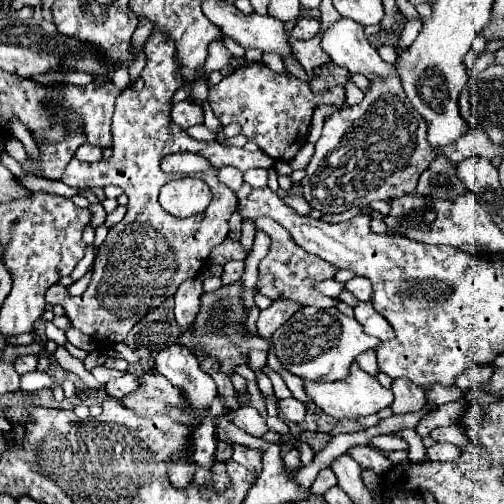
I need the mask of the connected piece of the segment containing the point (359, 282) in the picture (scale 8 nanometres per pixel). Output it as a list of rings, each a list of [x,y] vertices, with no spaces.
[[[354,276],[352,280],[346,282],[346,288],[348,288],[358,300],[370,302],[372,288],[370,288],[370,280],[368,280],[368,278],[364,278],[364,276]]]

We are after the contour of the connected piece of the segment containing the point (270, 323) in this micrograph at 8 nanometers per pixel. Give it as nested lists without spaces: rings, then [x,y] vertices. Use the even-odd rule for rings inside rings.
[[[282,298],[282,300],[274,300],[266,310],[260,312],[258,318],[258,334],[264,338],[270,338],[272,332],[276,332],[296,310],[300,310],[302,304]]]

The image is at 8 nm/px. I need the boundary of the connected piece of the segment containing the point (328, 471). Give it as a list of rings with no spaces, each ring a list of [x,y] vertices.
[[[328,466],[328,468],[324,468],[324,470],[318,472],[318,476],[316,476],[310,492],[314,492],[314,494],[324,494],[324,492],[330,490],[332,486],[336,486],[336,476],[334,476],[332,468]]]

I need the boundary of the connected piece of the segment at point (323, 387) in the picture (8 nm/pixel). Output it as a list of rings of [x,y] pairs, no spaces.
[[[356,362],[350,366],[350,374],[338,382],[318,382],[318,380],[306,380],[304,378],[304,392],[312,398],[312,402],[322,412],[326,412],[334,418],[368,416],[368,414],[376,414],[378,410],[392,404],[392,392],[388,388],[382,388],[374,376],[360,370],[360,366]]]

